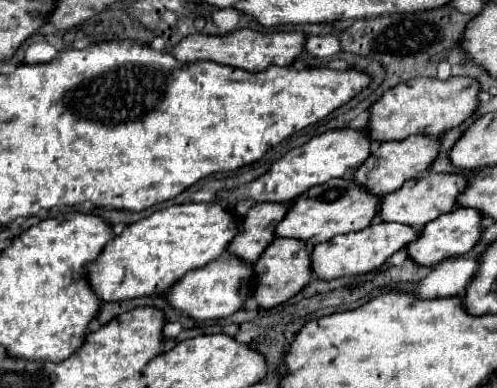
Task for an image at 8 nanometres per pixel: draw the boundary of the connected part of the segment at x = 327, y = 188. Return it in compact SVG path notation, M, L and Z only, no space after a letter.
M347 173L341 179L331 179L329 183L311 187L309 191L301 193L291 207L287 209L281 223L275 227L275 237L293 237L303 241L307 247L313 247L317 243L329 241L335 235L361 231L371 223L373 217L377 217L377 195L365 195L361 187L351 183L351 173Z

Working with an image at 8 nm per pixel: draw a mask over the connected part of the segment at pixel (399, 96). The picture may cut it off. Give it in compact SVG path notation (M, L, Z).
M415 77L387 89L381 99L369 107L369 123L365 127L371 141L401 141L409 135L439 137L473 115L477 107L479 85L471 77L449 77L447 81Z

